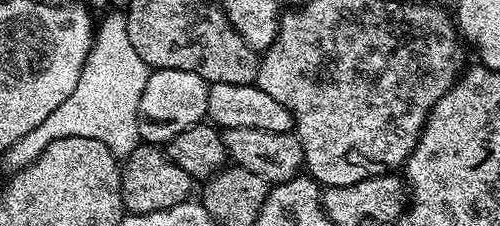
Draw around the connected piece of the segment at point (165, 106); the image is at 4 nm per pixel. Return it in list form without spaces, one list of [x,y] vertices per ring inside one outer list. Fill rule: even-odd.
[[[179,68],[153,70],[139,99],[138,126],[140,141],[145,144],[168,144],[187,128],[197,125],[207,115],[207,92],[210,83],[195,72],[179,72]]]

